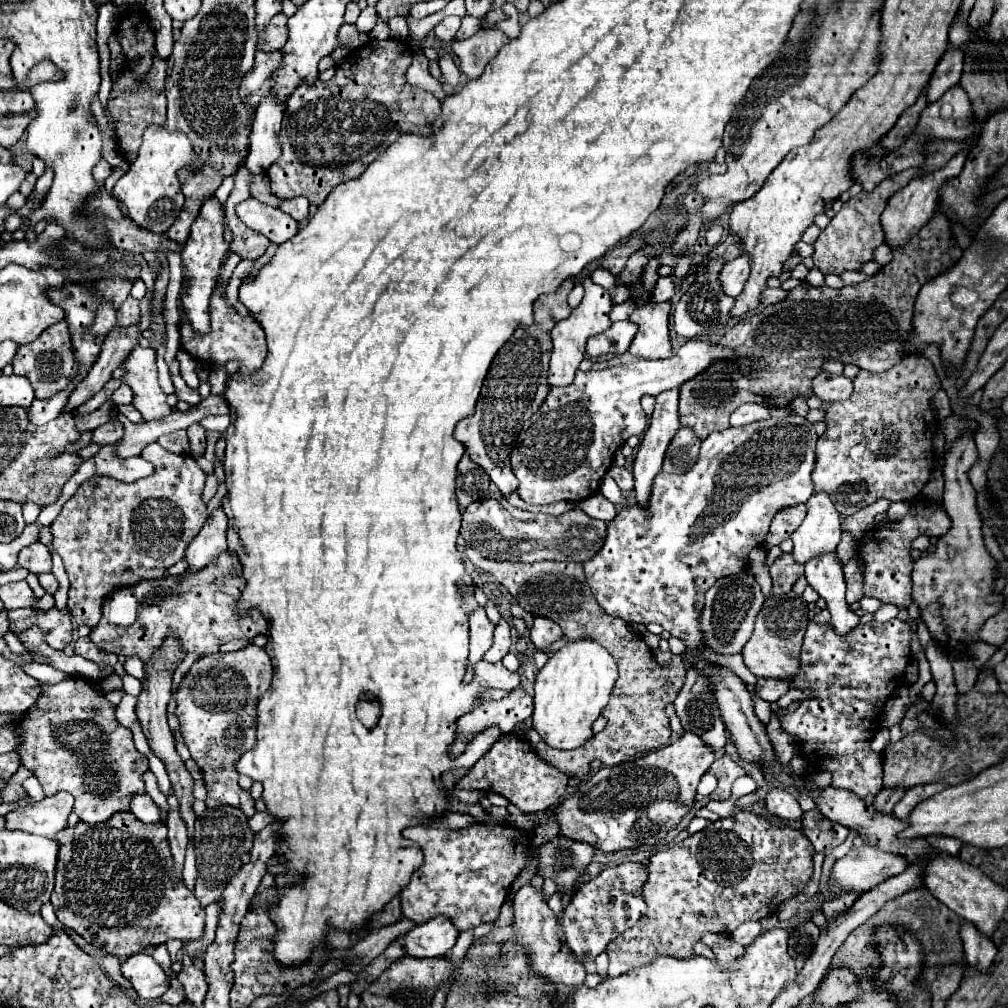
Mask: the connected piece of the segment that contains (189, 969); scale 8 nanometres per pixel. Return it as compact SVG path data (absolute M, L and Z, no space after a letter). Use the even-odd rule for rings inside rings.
M187 963L181 971L179 971L179 981L185 987L185 997L189 1003L193 1003L195 1007L201 1007L207 995L207 981L203 971L199 971L195 965Z

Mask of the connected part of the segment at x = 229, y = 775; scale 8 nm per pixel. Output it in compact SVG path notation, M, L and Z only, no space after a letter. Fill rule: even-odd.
M249 643L233 653L217 653L197 659L177 689L179 711L175 711L175 715L181 723L181 735L191 757L205 773L203 781L207 787L207 807L231 805L239 807L247 817L255 813L251 793L239 787L235 763L255 745L257 703L269 689L271 673L273 669L265 649Z

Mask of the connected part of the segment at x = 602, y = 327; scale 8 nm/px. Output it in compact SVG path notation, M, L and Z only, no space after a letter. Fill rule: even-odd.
M591 277L583 279L583 287L585 287L583 301L571 311L571 315L567 319L561 319L551 329L551 339L553 339L553 351L551 351L551 363L549 363L549 385L551 387L569 385L573 381L573 375L575 375L579 363L585 357L585 341L591 335L599 335L611 327L611 319L609 319L609 311L613 307L611 293L607 289L603 289L601 285L593 283Z

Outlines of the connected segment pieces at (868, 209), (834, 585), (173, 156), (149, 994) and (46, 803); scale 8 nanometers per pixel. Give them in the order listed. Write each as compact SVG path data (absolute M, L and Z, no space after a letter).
M907 169L891 179L885 179L885 181L897 181L897 187L875 187L871 193L861 191L859 195L855 195L847 203L843 203L841 211L831 219L831 223L821 231L819 239L813 243L813 247L815 247L813 261L815 261L815 267L823 275L827 275L827 273L841 275L843 271L855 271L865 261L873 259L873 249L885 241L885 231L883 231L883 225L879 219L887 205L887 199L893 191L901 189L915 173L917 173L917 169Z
M835 551L815 555L811 561L807 561L805 579L827 601L827 609L831 613L829 623L835 627L839 635L845 635L845 631L851 631L859 623L859 617L851 613L845 601L843 567L837 561Z
M149 125L143 133L143 143L139 147L137 159L117 181L113 195L125 203L129 217L137 225L153 233L165 233L183 209L185 197L181 193L181 181L177 175L181 169L193 169L197 173L203 169L203 159L195 153L191 141L185 139L183 131L169 131L161 125Z
M139 953L121 963L121 973L131 981L133 989L143 999L161 999L167 991L167 973L147 953Z
M59 791L41 801L31 801L25 807L5 815L7 829L29 831L33 835L53 837L67 827L67 817L73 811L73 795Z

